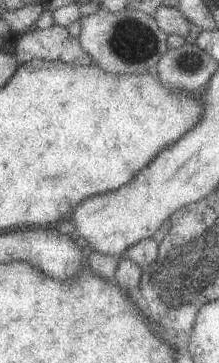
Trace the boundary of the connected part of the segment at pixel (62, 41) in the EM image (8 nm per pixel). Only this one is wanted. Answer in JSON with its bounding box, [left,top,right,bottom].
[16,24,93,66]

